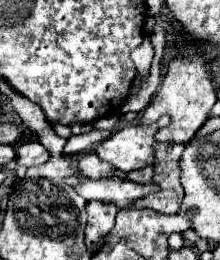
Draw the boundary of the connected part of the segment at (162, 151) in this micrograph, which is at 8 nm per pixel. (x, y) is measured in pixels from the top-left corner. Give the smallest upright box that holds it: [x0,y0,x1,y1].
[133,143,185,215]

